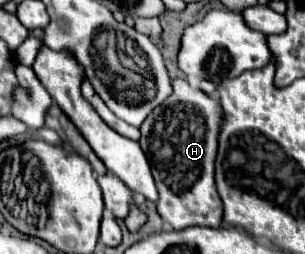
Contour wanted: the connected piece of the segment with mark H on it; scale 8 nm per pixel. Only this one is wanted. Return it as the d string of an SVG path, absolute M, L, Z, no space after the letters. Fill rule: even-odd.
M173 79L173 95L163 101L163 105L155 107L141 125L139 145L151 165L151 173L159 189L157 211L161 219L173 225L173 229L221 225L223 207L213 181L221 117L223 111L217 99L193 89L183 79Z

